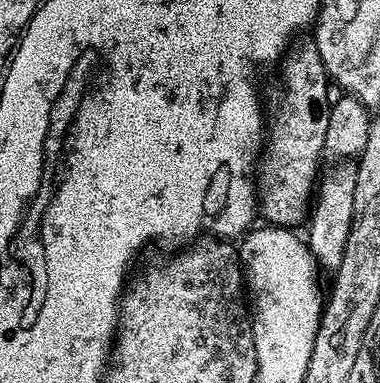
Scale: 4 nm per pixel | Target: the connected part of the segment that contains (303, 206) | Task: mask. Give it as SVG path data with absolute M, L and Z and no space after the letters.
M311 40L300 46L292 45L281 59L282 66L283 91L279 94L279 106L269 110L261 165L257 170L257 210L264 223L295 228L298 222L308 221L313 206L313 191L317 186L315 173L319 170L319 154L324 153L325 128L329 128L331 104L326 99L329 79Z

